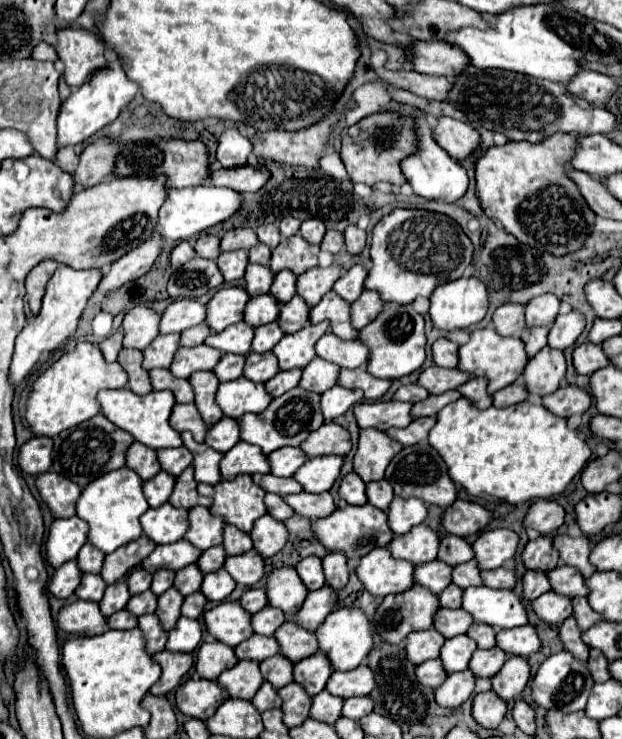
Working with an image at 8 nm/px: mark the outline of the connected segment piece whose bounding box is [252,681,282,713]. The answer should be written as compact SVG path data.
M268 681L258 689L258 693L254 695L252 703L254 703L254 707L256 707L260 713L266 711L266 709L282 707L282 699L280 699L278 691L276 691L272 685L268 685Z

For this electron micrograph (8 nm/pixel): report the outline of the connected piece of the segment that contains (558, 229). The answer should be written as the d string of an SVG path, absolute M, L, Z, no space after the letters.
M556 133L546 137L540 143L528 141L508 141L506 145L490 147L480 153L476 159L476 195L480 199L480 207L490 219L496 219L504 225L508 233L512 233L520 243L544 249L552 255L564 255L580 249L590 235L594 225L594 213L588 209L586 201L580 197L580 191L566 177L568 159L574 153L574 137Z

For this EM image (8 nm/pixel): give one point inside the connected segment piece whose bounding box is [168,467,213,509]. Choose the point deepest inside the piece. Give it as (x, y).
(185, 495)

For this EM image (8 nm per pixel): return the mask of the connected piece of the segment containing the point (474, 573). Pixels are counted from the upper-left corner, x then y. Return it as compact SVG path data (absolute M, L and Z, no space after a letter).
M472 559L468 563L462 563L462 565L456 565L454 571L452 571L452 581L462 587L462 589L468 589L470 585L484 585L482 577L480 577L480 567L478 567L478 561Z

